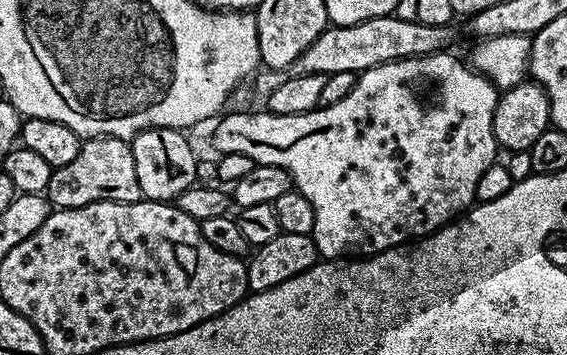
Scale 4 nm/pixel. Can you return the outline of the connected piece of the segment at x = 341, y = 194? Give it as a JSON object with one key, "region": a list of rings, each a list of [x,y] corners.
{"region":[[[443,52],[440,54],[429,54],[428,56],[416,56],[415,58],[401,58],[395,62],[389,62],[388,64],[380,64],[376,68],[368,68],[361,71],[358,74],[356,84],[352,88],[352,92],[348,92],[348,96],[344,96],[344,100],[340,100],[336,104],[331,106],[319,106],[316,110],[309,110],[303,114],[293,114],[292,116],[284,116],[283,114],[271,114],[269,112],[261,112],[262,114],[242,114],[246,112],[234,112],[238,114],[229,114],[229,112],[223,113],[221,117],[217,119],[218,127],[214,130],[214,146],[218,149],[219,155],[223,154],[243,154],[248,156],[257,165],[260,166],[279,166],[284,168],[290,173],[290,180],[293,189],[300,191],[302,195],[308,200],[308,204],[312,204],[312,212],[316,212],[316,224],[314,225],[314,233],[312,235],[319,255],[326,260],[353,260],[359,256],[369,256],[372,254],[379,254],[382,250],[393,250],[394,247],[409,243],[411,240],[417,240],[426,237],[427,234],[433,234],[434,231],[439,230],[441,226],[445,226],[454,221],[463,212],[470,209],[476,202],[476,183],[480,180],[480,176],[484,176],[484,168],[488,168],[496,161],[496,155],[499,153],[500,147],[496,139],[494,139],[494,133],[492,132],[492,116],[496,112],[496,104],[500,97],[500,91],[495,88],[486,75],[477,74],[473,68],[471,68],[465,61],[462,62],[456,55],[450,54],[454,52]]]}

